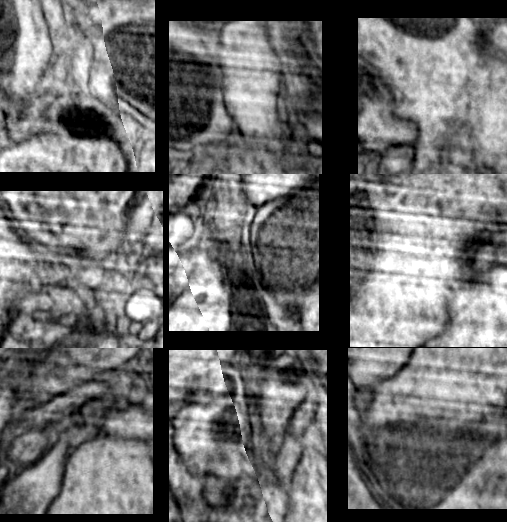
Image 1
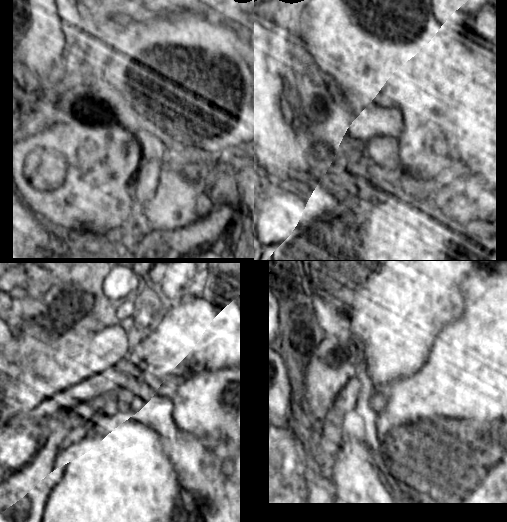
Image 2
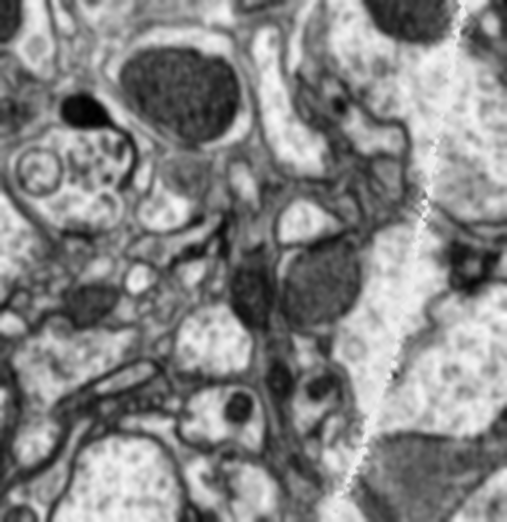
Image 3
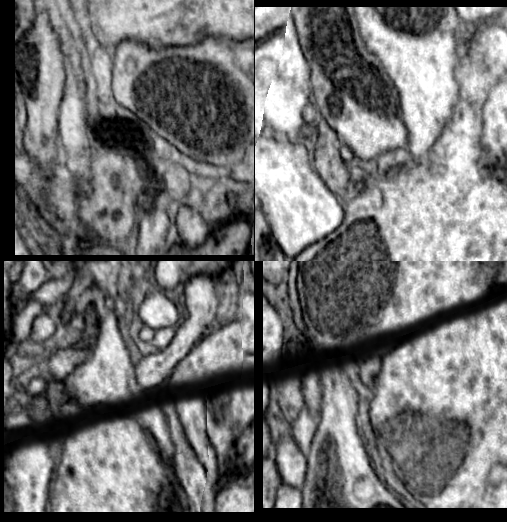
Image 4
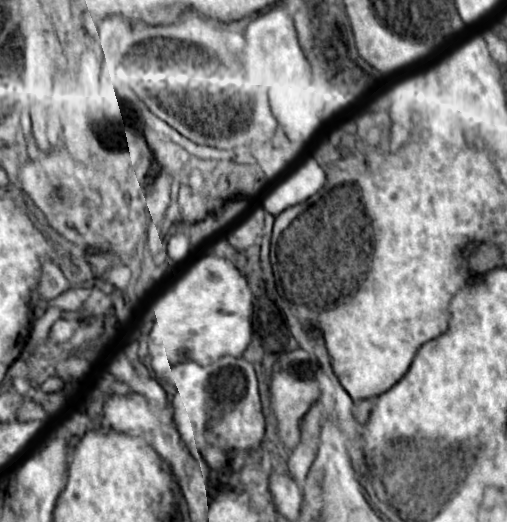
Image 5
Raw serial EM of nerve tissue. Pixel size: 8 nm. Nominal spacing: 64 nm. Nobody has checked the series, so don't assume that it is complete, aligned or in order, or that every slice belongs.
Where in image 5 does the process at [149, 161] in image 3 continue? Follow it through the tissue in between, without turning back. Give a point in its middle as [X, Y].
[157, 200]

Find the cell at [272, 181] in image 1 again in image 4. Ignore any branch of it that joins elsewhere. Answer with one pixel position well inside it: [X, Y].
[299, 206]

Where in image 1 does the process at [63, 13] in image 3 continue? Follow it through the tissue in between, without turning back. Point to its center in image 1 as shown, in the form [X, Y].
[52, 3]

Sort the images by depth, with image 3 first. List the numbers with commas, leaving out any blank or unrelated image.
3, 2, 1, 5, 4

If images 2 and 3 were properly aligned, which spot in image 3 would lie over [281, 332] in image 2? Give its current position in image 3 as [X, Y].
[257, 368]

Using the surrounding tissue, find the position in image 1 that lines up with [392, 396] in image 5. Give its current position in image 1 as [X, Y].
[395, 383]

